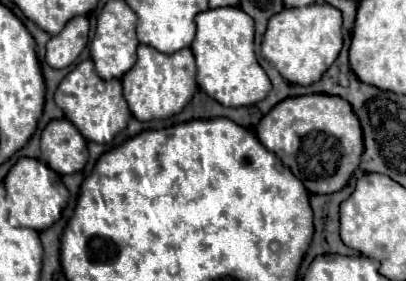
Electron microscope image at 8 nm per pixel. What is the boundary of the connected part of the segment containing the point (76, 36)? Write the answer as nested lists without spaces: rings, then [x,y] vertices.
[[[87,17],[71,19],[59,35],[49,39],[45,63],[53,69],[69,67],[79,57],[79,53],[85,49],[87,37],[89,37]]]

